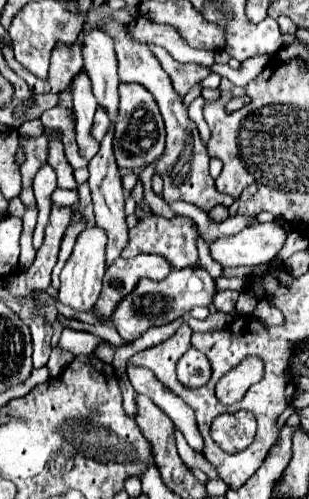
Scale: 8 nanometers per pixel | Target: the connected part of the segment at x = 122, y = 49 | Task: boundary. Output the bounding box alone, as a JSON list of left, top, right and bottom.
[96,21,232,213]

